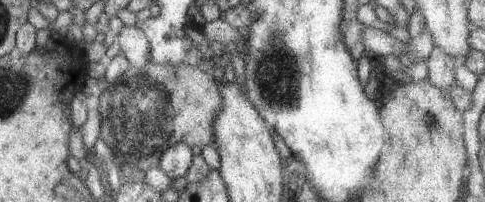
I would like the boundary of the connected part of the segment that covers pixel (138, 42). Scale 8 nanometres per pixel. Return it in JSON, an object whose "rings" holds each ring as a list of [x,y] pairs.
{"rings":[[[124,25],[115,40],[120,46],[121,54],[131,67],[144,71],[149,66],[149,43],[136,26]]]}

